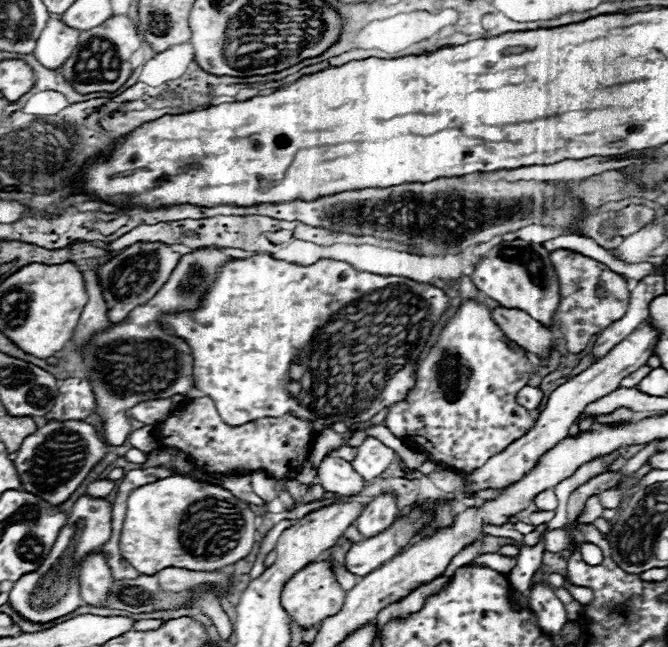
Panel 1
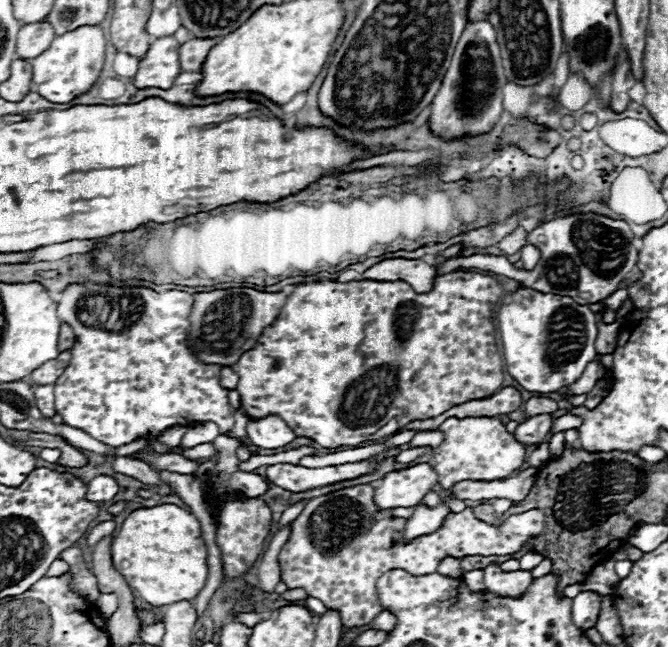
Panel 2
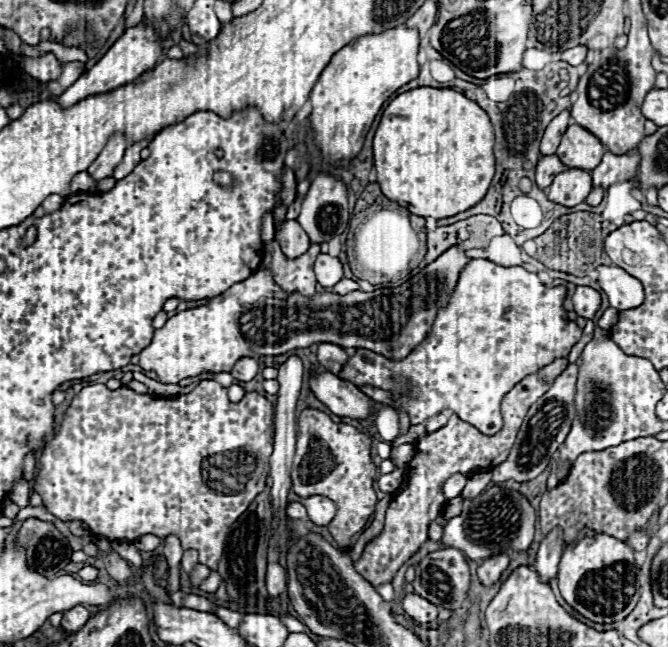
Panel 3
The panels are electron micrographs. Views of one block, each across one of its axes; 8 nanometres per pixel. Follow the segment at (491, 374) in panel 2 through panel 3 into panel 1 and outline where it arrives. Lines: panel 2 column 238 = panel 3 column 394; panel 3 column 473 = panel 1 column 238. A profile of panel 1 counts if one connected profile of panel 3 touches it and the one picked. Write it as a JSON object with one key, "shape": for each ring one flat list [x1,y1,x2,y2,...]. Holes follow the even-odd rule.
{"shape":[[262,254,262,256,252,256,252,258,228,262,222,268,222,272,218,274,216,282,212,284,200,310,164,316,162,326,168,328,174,336,184,338,190,344,192,354,194,354,196,390,200,390,204,396,210,396,214,400,220,418,226,424,240,426,244,422,252,422,258,418,272,418,272,416,278,418,282,414,294,414,298,418,318,422,322,426,330,426,334,422,344,422,346,426,354,426,358,422,370,420,380,410,390,410,396,402,400,402,408,396,408,392,416,384,414,376,416,376,418,360,420,360,424,344,426,344,426,322,430,322,432,326,438,324,448,308,450,308,450,298,440,288,430,286,430,284,420,284,420,282,414,282,404,276,378,276,378,274,370,274,370,272,358,272,350,264,340,262,340,260,330,260,330,258,322,258,310,266,300,266,300,264,292,264,292,262,284,262,284,260,274,260,266,254],[292,364,302,364,310,372,314,372,312,382,310,382,310,390,292,390,292,386,290,386,292,384,292,378,290,378]]}

